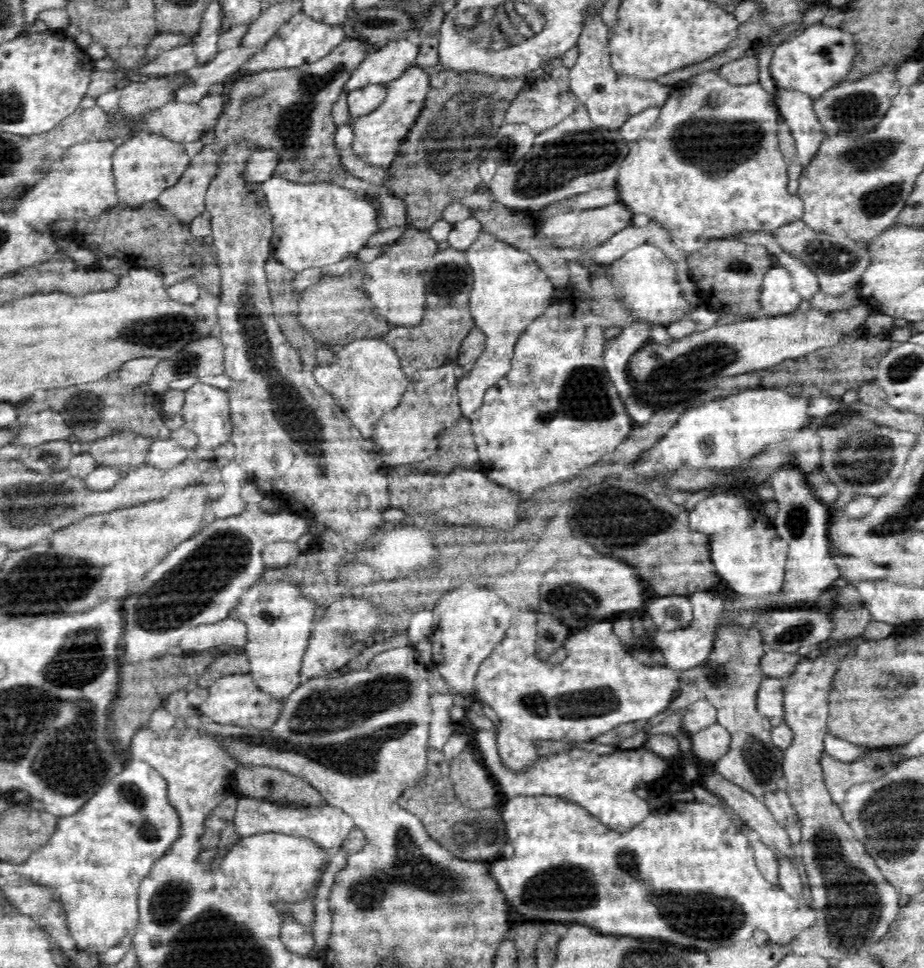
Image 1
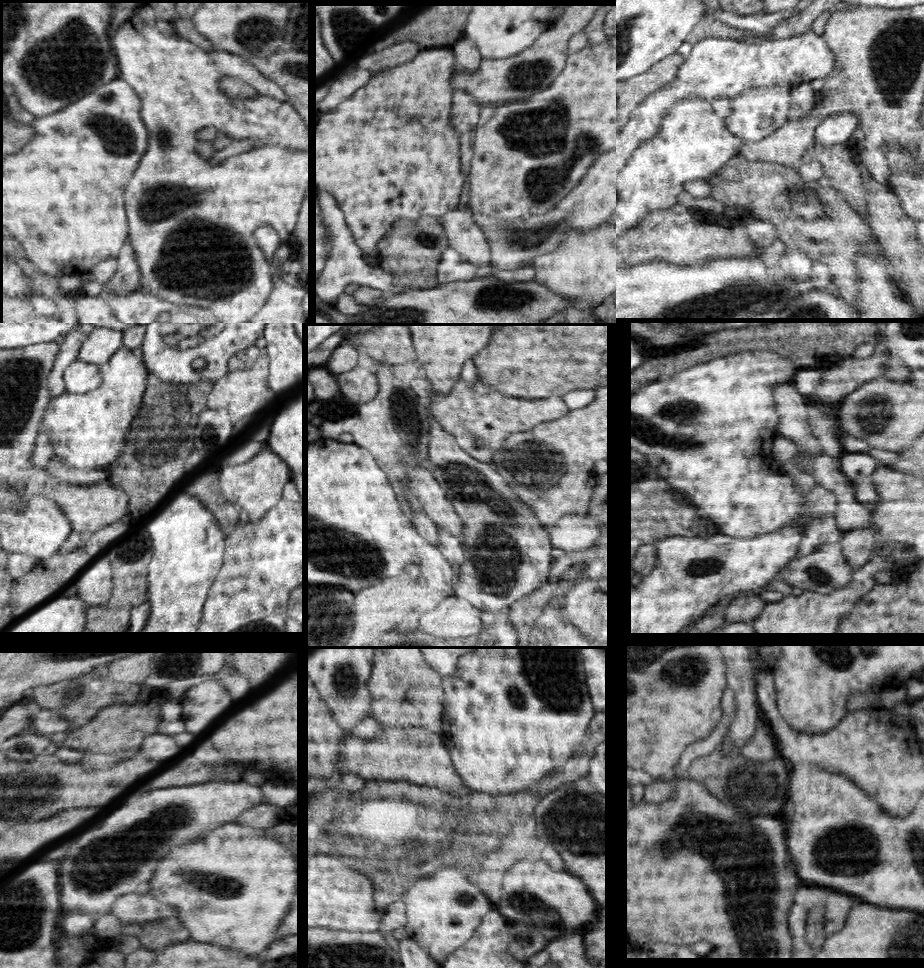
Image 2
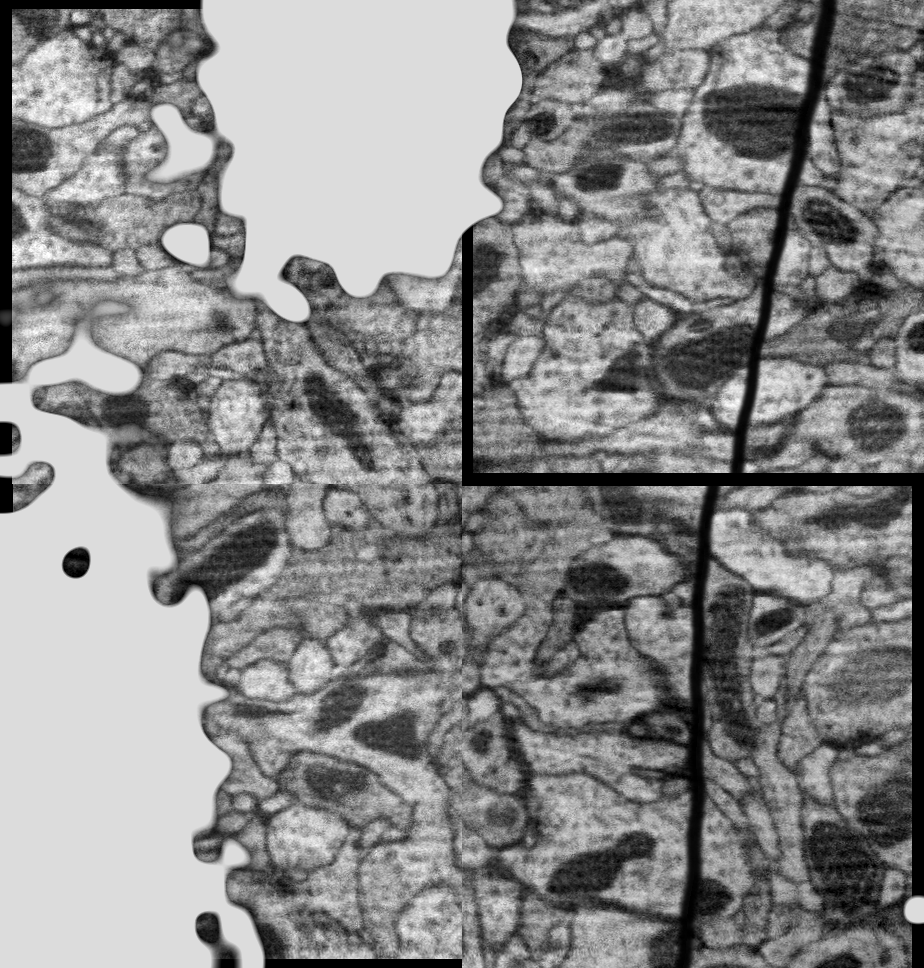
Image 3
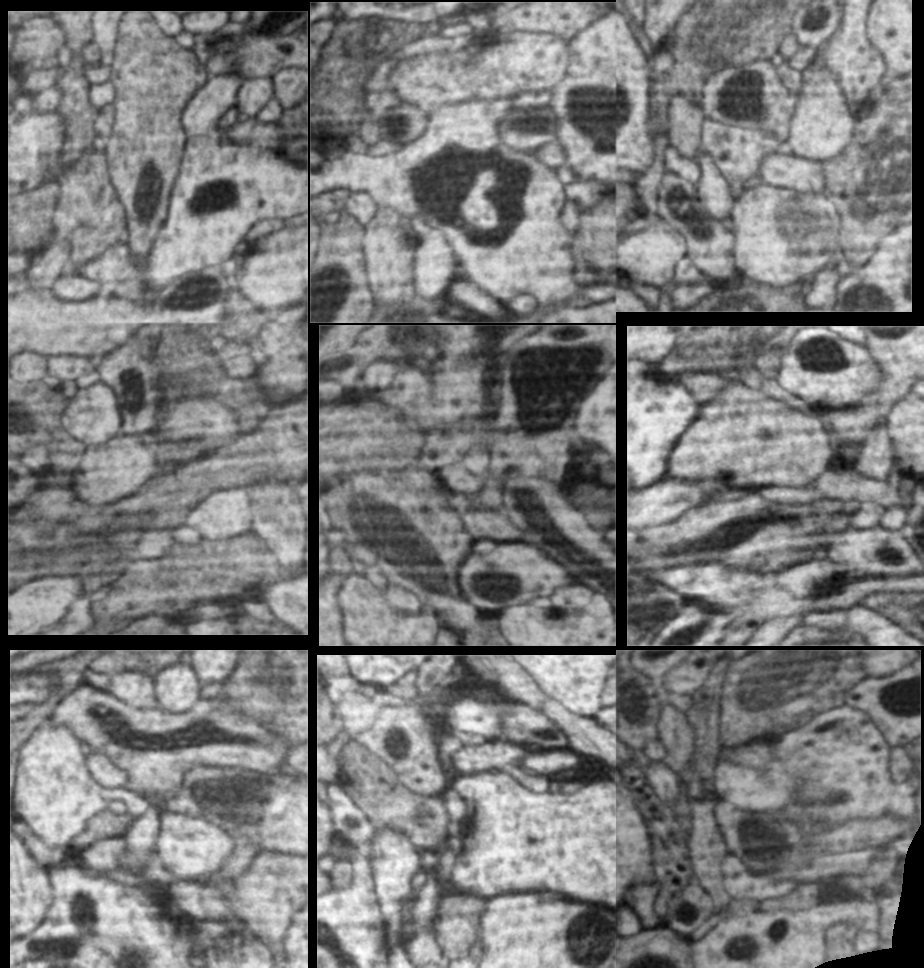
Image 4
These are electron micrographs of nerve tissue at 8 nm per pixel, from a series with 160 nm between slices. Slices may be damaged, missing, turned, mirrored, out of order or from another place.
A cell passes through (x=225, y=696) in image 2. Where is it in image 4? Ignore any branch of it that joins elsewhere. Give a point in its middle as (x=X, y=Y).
(x=92, y=417)

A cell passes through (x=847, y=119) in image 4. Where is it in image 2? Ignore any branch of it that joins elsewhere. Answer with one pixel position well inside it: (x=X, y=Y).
(x=614, y=179)

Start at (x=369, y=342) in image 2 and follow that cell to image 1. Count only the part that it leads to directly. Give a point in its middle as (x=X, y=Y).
(x=771, y=700)

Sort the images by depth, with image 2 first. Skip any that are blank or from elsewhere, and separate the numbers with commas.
2, 1, 3, 4

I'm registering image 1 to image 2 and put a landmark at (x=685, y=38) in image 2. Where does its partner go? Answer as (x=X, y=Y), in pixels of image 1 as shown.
(x=87, y=99)

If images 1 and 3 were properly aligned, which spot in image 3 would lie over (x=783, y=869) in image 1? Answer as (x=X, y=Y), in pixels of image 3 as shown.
(x=772, y=853)

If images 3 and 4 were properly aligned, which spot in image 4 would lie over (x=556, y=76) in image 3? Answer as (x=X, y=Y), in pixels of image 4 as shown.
(x=408, y=77)

